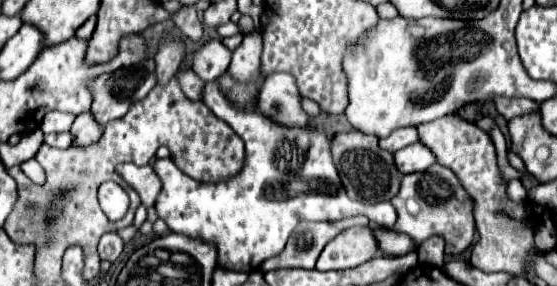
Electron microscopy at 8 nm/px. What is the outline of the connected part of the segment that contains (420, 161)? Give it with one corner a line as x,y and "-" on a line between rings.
423,142
411,144
411,146
395,152
395,164
397,164
399,172
403,172
403,174
423,172
435,162
437,162
435,154

